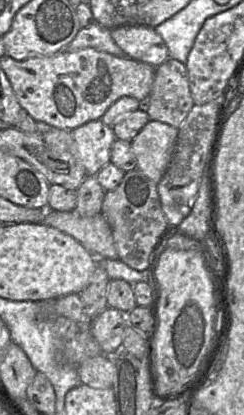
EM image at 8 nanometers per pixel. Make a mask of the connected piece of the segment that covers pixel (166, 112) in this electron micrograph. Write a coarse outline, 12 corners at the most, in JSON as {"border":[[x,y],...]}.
{"border":[[186,65],[157,66],[150,120],[178,128],[195,105]]}

